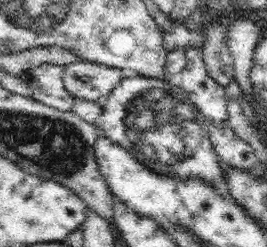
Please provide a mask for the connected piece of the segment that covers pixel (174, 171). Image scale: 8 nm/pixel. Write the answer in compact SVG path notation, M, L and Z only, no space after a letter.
M127 73L121 83L110 91L102 106L101 119L105 135L132 153L141 164L157 174L181 179L194 177L214 187L216 191L227 192L223 176L224 167L215 161L214 146L203 129L203 114L199 113L193 102L184 96L181 87L171 84L169 80Z

